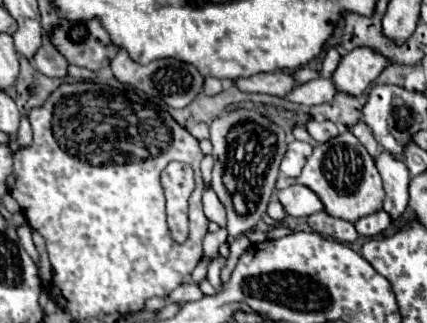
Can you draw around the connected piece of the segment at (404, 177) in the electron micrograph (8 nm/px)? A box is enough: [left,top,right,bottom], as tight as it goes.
[376,151,410,219]

